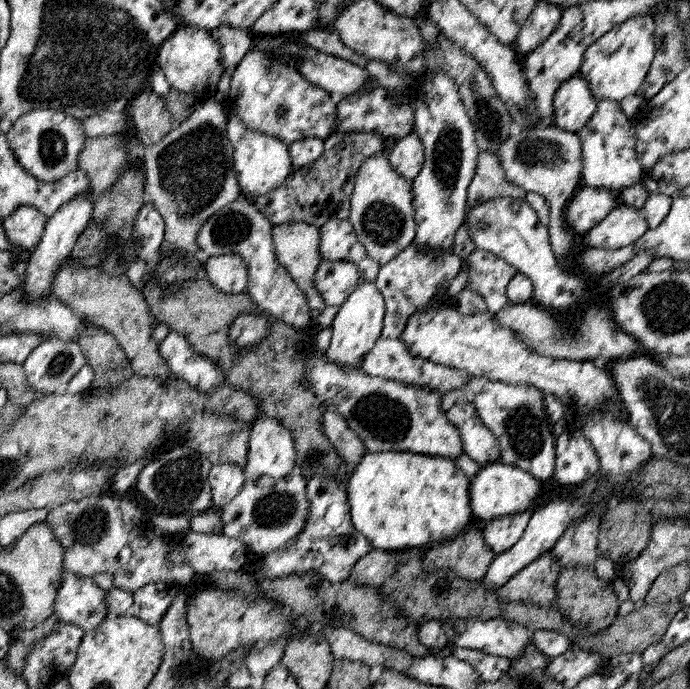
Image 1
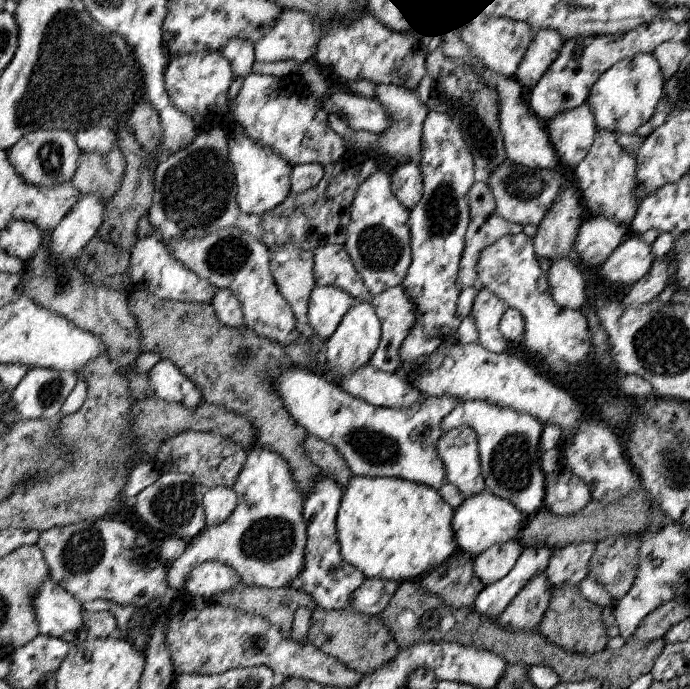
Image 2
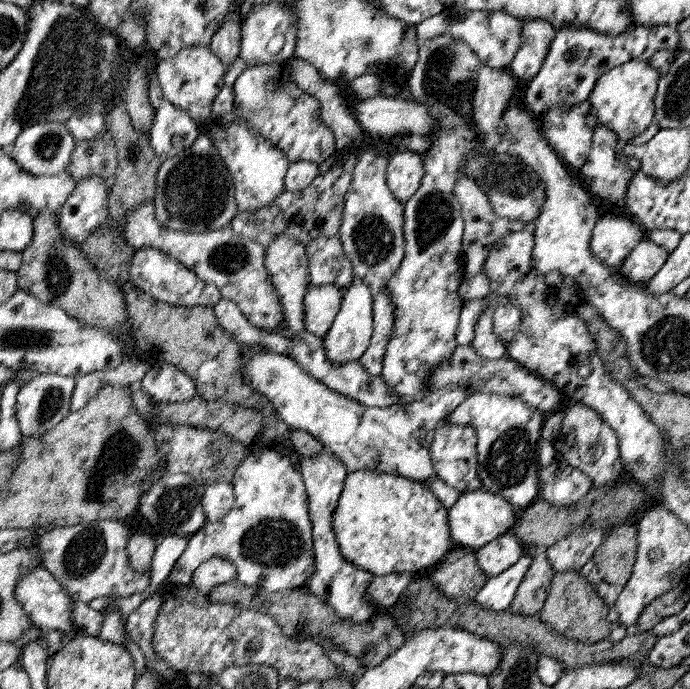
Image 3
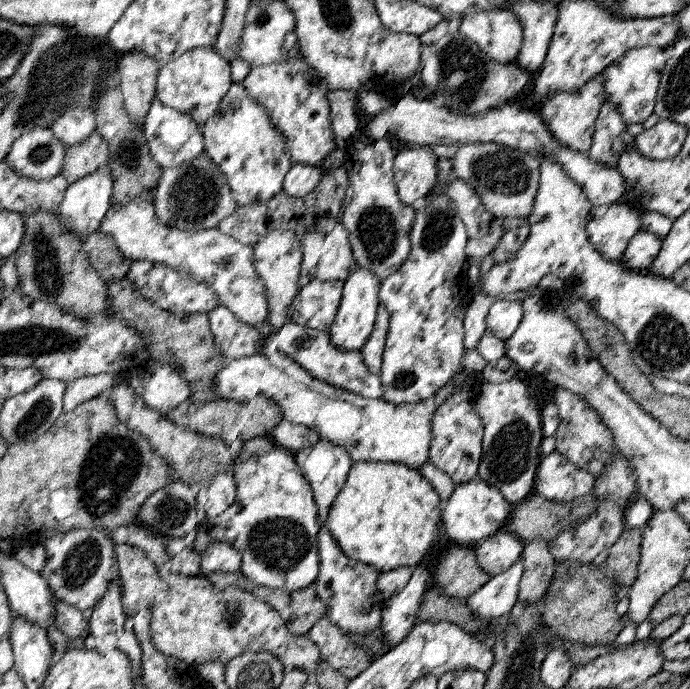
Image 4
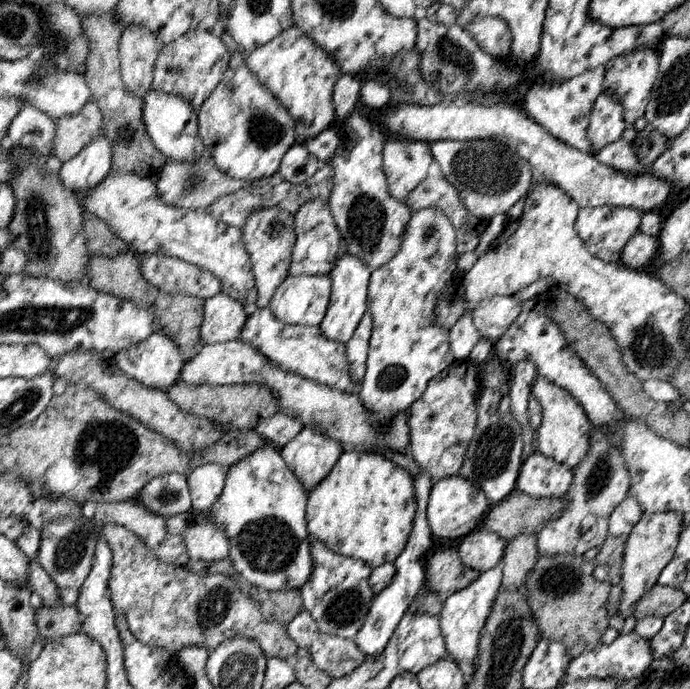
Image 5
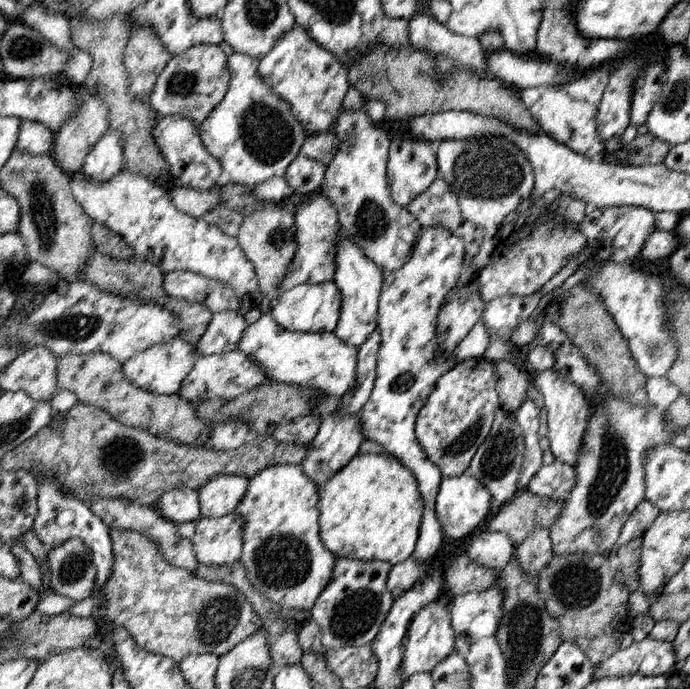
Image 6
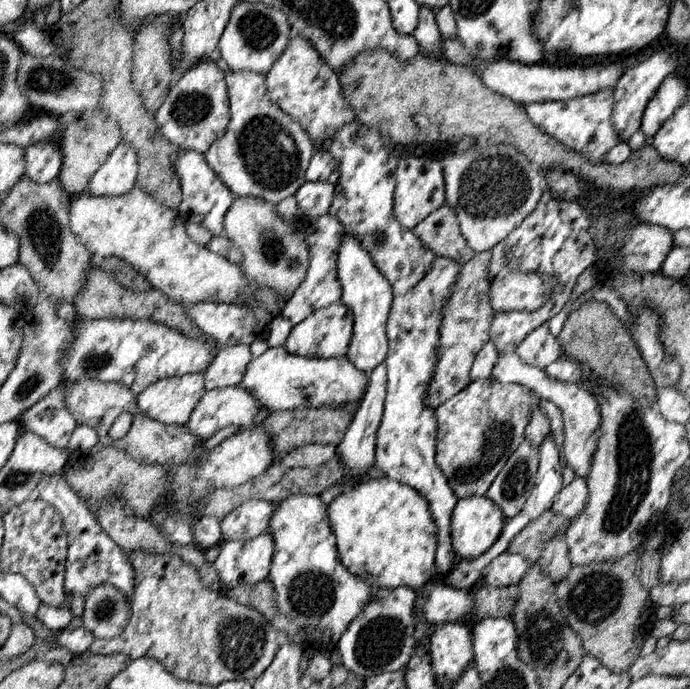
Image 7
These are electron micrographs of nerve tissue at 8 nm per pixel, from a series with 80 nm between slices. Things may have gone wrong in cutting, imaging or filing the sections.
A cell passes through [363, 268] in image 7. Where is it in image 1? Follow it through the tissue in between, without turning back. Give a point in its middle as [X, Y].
[359, 325]

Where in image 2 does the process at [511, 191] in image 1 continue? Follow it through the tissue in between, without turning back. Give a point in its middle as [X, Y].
[486, 227]

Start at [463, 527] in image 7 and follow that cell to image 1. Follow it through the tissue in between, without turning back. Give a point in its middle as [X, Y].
[496, 491]

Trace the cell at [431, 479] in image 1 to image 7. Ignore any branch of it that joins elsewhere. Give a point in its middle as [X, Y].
[386, 533]

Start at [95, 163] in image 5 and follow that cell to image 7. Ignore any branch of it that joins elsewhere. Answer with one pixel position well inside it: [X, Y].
[117, 176]

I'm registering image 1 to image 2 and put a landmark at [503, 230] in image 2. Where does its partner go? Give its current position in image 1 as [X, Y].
[502, 196]

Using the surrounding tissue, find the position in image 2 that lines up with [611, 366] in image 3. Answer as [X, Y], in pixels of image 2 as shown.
[605, 368]

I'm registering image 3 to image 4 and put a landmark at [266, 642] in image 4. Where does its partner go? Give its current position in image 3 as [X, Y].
[263, 648]

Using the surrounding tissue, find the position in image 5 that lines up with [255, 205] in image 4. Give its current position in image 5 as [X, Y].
[252, 190]

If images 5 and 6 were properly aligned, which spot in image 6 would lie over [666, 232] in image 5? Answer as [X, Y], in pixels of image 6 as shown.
[674, 230]

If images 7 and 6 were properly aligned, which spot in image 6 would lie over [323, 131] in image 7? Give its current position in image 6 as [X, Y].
[316, 107]

